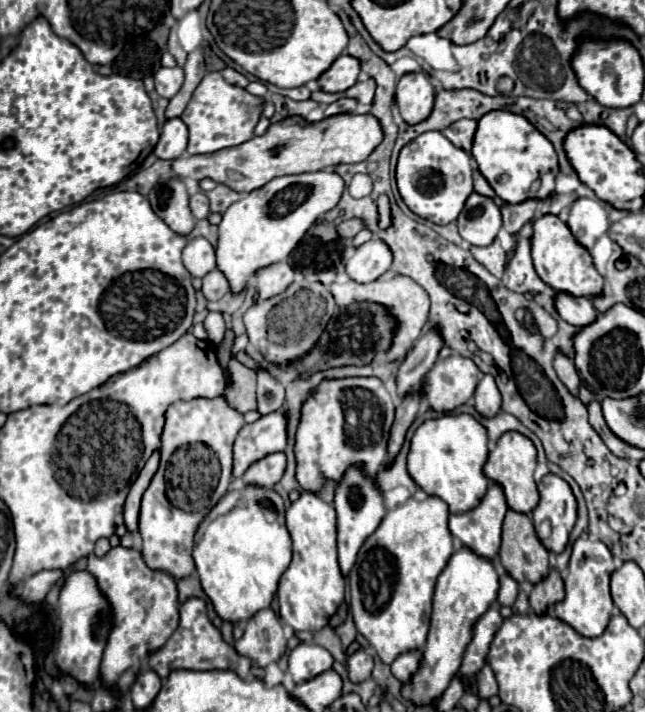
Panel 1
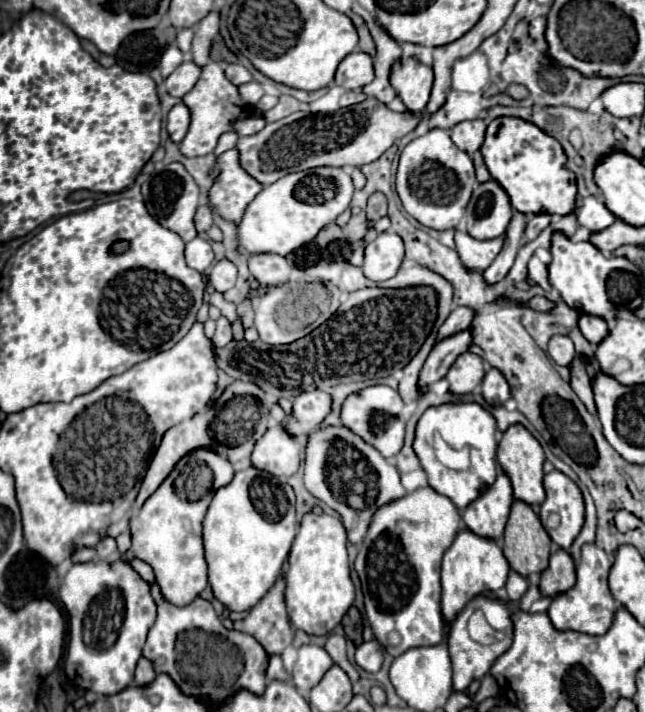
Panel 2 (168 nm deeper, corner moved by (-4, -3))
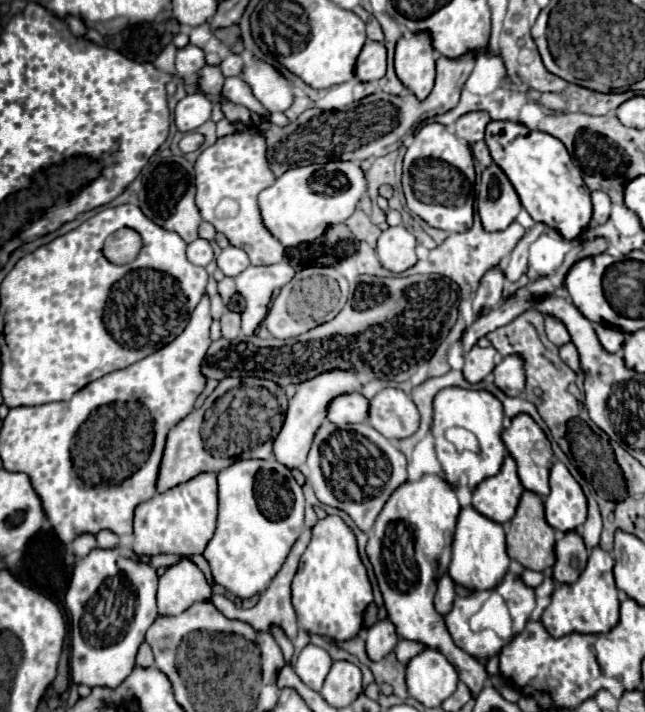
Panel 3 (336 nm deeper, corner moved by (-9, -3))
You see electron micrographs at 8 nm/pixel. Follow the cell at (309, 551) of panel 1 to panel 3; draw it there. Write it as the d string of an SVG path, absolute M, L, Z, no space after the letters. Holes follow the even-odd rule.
M326 516L312 528L312 540L292 580L292 604L298 624L334 640L352 640L362 632L364 610L374 600L366 566L360 560L352 528L340 516Z

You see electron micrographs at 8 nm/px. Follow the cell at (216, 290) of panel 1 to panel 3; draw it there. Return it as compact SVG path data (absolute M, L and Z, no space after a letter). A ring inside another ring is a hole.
M228 246L220 252L218 256L218 268L226 274L226 276L238 276L242 270L246 270L250 266L248 254L242 248L236 246Z

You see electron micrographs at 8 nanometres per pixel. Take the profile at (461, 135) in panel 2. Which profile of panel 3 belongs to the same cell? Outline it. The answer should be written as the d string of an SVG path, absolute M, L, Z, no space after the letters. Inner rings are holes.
M468 112L468 114L464 114L462 118L456 120L454 132L460 138L464 138L466 142L474 144L474 142L484 140L484 128L486 128L488 122L490 122L488 112Z

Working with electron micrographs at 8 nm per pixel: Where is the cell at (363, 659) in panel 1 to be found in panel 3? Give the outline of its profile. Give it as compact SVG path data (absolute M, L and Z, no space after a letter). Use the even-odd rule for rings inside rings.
M388 618L378 620L366 632L366 652L372 660L382 660L388 652L392 652L396 642L398 642L398 634Z

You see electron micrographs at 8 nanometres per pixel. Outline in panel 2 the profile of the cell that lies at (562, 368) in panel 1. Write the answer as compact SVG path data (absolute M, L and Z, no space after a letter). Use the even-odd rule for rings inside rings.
M553 336L549 340L549 356L555 360L557 366L571 366L573 358L575 358L575 346L573 340L569 340L567 336Z

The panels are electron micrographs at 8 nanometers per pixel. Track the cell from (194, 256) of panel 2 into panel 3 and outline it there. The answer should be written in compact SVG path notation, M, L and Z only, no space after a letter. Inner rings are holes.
M198 238L198 240L194 240L194 242L188 244L186 256L188 256L188 260L190 260L192 264L196 264L196 266L206 266L206 264L214 258L214 252L212 252L210 242Z

